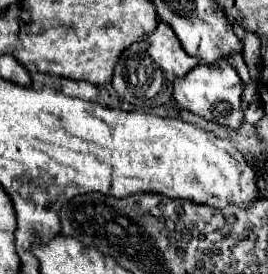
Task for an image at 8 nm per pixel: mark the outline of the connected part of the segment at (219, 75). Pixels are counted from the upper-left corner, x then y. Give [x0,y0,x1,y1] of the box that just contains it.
[173,59,243,129]

